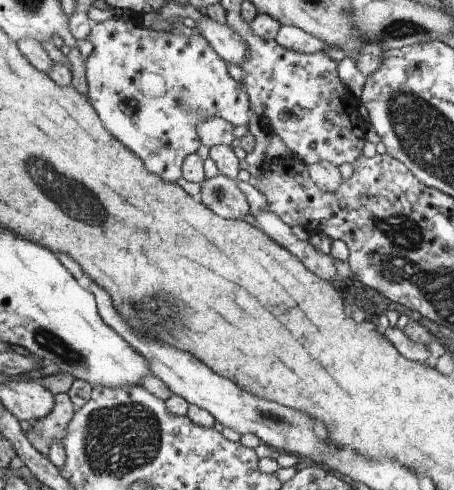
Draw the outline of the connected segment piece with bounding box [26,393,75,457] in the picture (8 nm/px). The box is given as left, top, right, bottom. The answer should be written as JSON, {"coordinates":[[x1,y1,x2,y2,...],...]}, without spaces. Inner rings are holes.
{"coordinates":[[58,393,55,402,56,406,48,415,29,421,30,428,26,433,30,444,44,457,50,456,52,442,63,442,75,415,74,406,67,393]]}

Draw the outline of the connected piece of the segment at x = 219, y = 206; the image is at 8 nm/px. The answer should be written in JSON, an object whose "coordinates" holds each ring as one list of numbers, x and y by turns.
{"coordinates":[[218,173,212,178,205,177,200,186,201,201,219,217,249,219,250,207,238,180]]}

